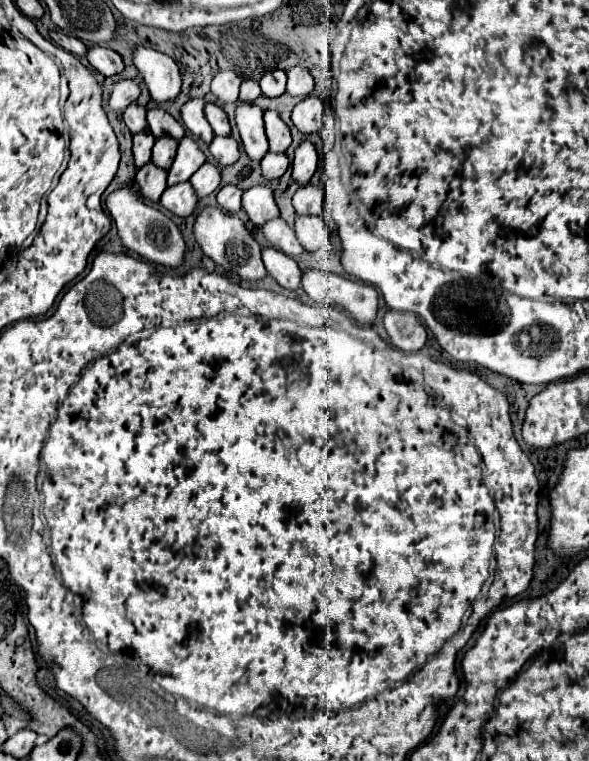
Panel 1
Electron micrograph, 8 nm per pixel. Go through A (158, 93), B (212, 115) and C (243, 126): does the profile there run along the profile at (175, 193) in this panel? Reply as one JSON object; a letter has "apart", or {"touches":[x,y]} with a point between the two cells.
{"A":"apart","B":"apart","C":"apart"}

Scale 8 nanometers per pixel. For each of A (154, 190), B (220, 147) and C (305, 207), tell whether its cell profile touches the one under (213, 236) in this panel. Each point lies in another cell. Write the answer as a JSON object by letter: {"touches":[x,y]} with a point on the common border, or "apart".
{"A":"apart","B":"apart","C":"apart"}

